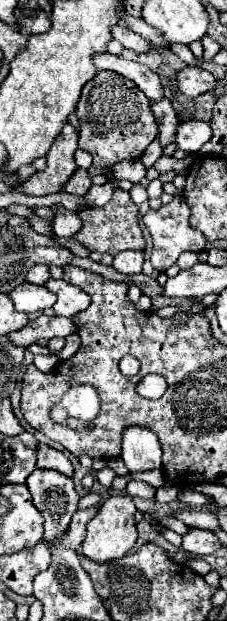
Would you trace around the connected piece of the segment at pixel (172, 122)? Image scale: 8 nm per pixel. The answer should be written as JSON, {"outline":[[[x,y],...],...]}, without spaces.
{"outline":[[[162,99],[160,103],[152,103],[152,111],[154,111],[154,117],[158,121],[158,141],[162,145],[162,149],[170,143],[174,143],[176,139],[176,127],[178,127],[178,117],[172,109],[172,103],[168,99]]]}

